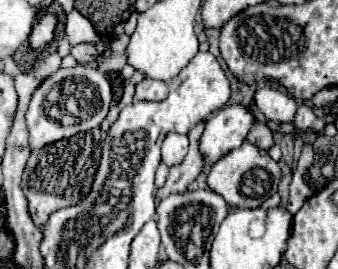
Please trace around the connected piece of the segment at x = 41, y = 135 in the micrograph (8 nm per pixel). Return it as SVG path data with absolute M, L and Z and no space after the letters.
M77 66L77 68L65 68L55 72L31 96L31 102L25 114L29 148L37 150L37 148L43 148L45 144L53 144L61 138L69 138L77 132L85 132L99 126L103 116L107 116L111 96L113 96L111 84L97 68Z

